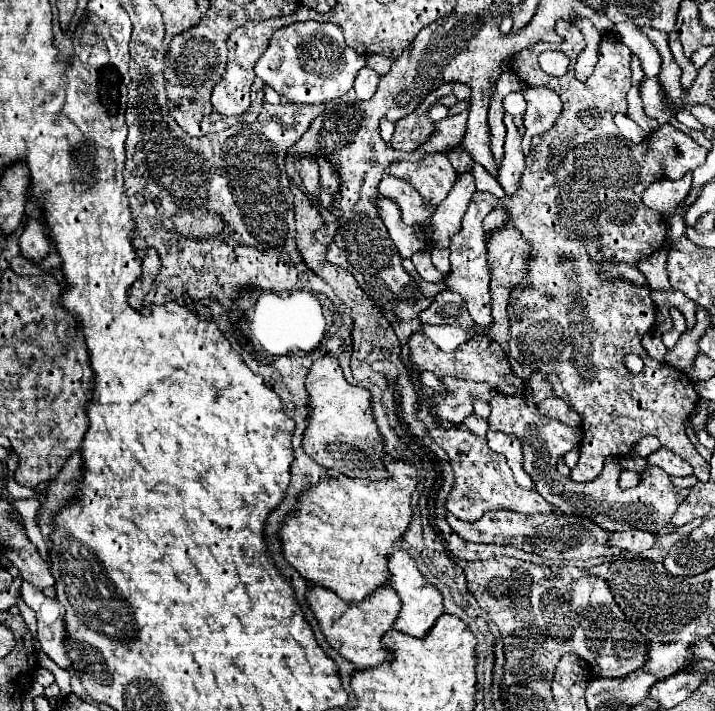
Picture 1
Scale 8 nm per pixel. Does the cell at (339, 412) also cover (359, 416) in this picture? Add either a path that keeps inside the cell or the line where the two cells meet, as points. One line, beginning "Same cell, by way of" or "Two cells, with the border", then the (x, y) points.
Same cell, by way of (349, 415)

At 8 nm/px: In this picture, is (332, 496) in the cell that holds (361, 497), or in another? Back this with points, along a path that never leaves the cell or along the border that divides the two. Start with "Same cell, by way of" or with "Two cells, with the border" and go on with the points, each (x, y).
Same cell, by way of (357, 497)

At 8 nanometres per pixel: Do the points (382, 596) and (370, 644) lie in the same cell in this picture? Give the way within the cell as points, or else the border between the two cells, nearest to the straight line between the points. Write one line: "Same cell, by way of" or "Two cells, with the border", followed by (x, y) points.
Same cell, by way of (374, 639)

